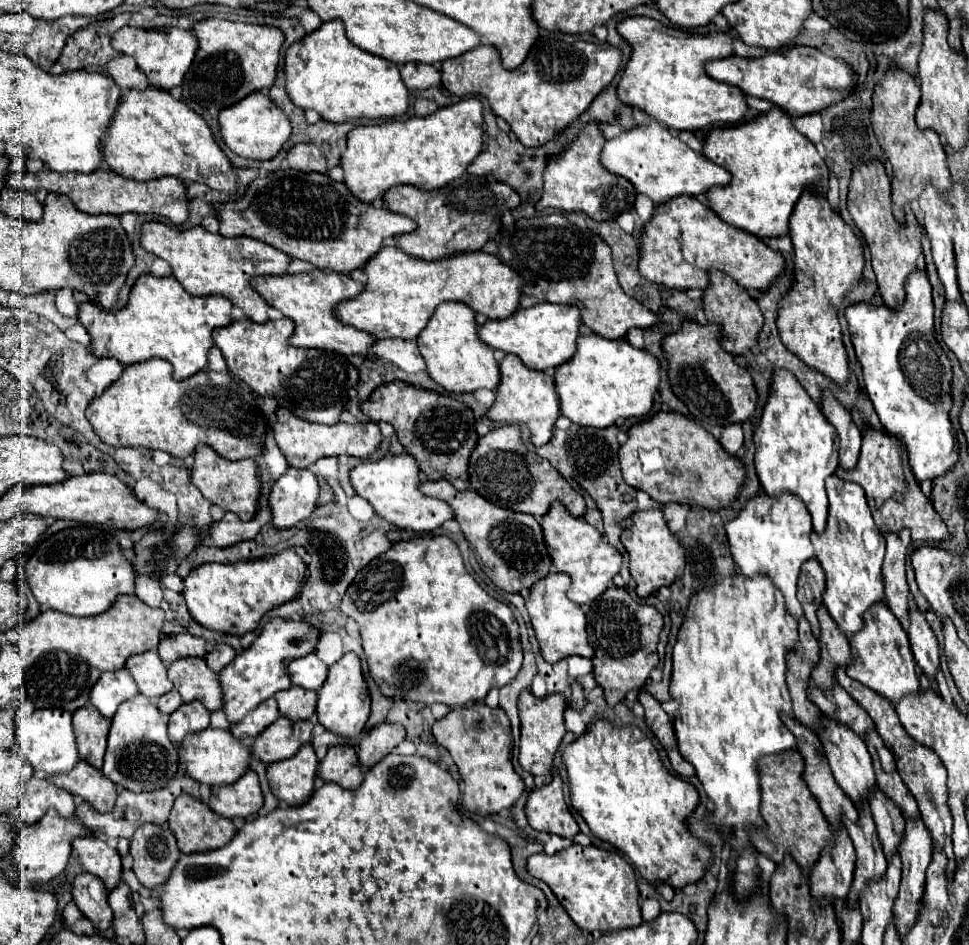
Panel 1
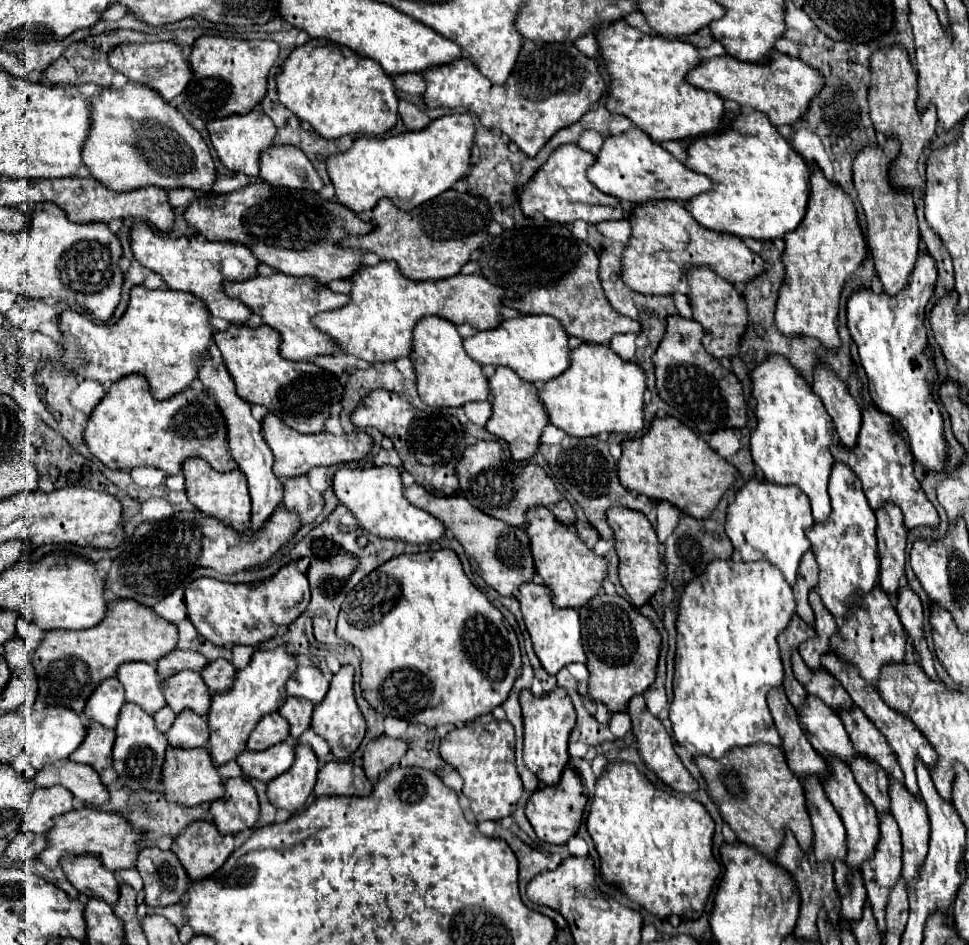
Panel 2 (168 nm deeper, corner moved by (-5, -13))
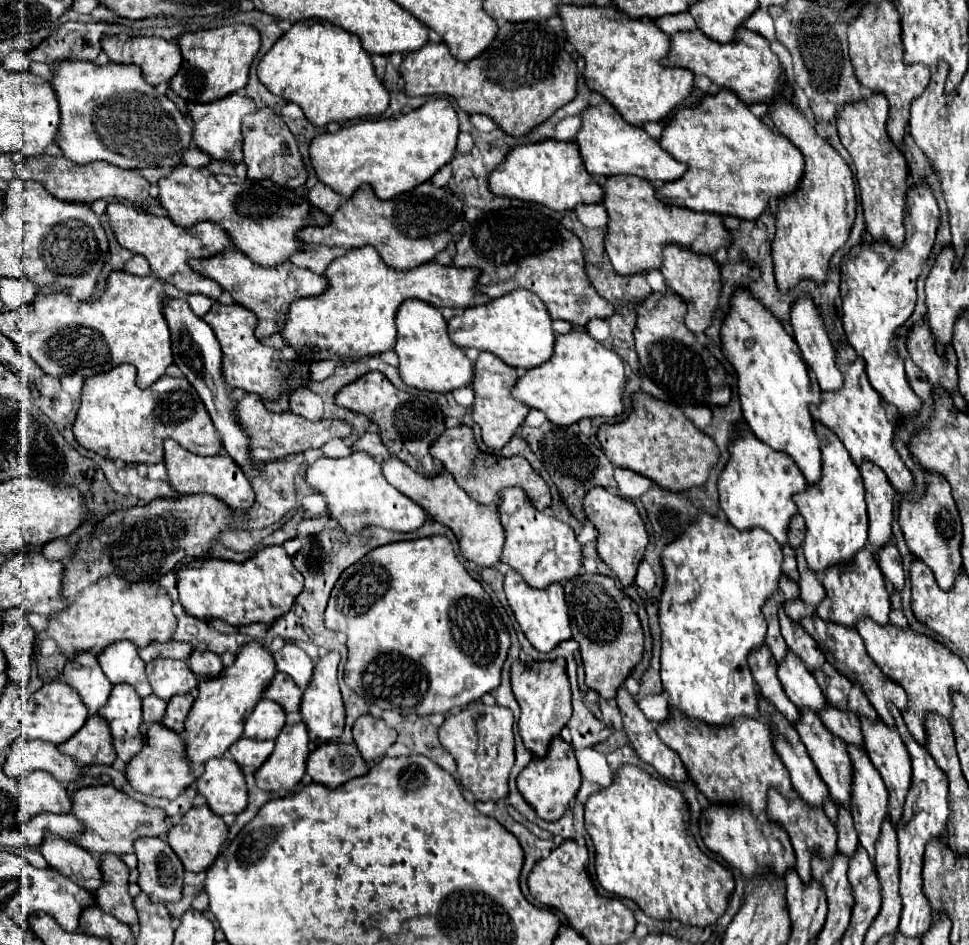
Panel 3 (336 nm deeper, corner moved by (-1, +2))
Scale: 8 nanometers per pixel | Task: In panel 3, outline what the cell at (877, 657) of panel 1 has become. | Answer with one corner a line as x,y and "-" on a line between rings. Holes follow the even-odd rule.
862,549
856,555
856,561
848,569
832,569
828,577
822,577
826,589
824,601
818,605
816,615
830,623
840,623
844,627
854,627
860,619
872,619
878,625
888,625
890,615
890,595
884,585
884,575
868,549

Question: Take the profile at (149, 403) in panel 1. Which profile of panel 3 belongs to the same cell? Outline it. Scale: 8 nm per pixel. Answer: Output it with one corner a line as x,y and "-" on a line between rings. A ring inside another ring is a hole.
118,365
108,373
100,373
94,377
88,377
84,381
82,397
80,397
80,409
74,423
74,437
76,441
108,459
120,459
124,463
160,463
164,459
162,443
164,439
178,441
184,449
196,453
196,455
218,455
222,449
220,439
216,437
216,429
212,425
212,419
208,417
208,411
202,403
202,399
196,395
194,387
186,377
160,377
152,387
138,389
136,385
136,371
134,365

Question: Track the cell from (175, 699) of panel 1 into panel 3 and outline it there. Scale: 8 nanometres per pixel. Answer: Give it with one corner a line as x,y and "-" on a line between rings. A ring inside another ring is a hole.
148,695
146,699
142,699
142,711
144,711
144,721
162,721
162,715
166,711
166,701
156,695

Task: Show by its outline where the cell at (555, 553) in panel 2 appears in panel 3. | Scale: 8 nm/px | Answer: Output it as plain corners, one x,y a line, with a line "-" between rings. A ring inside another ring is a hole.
520,487
502,491
502,503
498,511
506,529
502,561
508,563
518,573
522,573
528,585
536,589
544,589
552,583
566,583
572,577
580,575
582,545
578,543
576,533
568,523
552,517
550,513
538,511

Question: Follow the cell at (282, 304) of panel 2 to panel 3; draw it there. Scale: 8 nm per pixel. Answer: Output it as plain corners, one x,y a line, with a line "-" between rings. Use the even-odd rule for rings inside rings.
228,249
210,259
192,259
190,267
194,271
198,271
200,275
214,279
224,291
232,293
232,297
242,307
246,307
258,315
258,327
256,327
258,339
266,339
284,329
292,301
296,301
300,297
316,297
328,289
326,277
312,273
310,269
302,269
292,263
280,265
280,269
268,269
268,267
262,267
262,265
250,261
244,253
234,251
234,249

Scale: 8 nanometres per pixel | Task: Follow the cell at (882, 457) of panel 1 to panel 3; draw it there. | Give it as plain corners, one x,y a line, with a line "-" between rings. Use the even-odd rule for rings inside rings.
842,345
836,361
840,365
840,371
844,373
844,389
840,393
822,393
822,405
820,407
810,405
811,414
838,435
838,439
844,443
844,447
852,455
852,461
858,467
864,461
870,461
888,475
888,481
894,485
896,491
900,491
902,495
914,493
916,491
914,475
904,465
894,447
894,427
886,419
886,413
882,409
882,397
868,383
864,359
858,357
852,347

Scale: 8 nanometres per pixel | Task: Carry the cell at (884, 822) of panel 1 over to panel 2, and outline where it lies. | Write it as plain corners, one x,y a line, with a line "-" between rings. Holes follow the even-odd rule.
856,756
856,760
852,760
850,770
854,772
854,778
856,778
858,786
862,788
862,792
876,806
878,814
890,810
888,776
884,776
884,772
880,772
880,768
876,768
876,764
868,764
868,760
864,760
864,756

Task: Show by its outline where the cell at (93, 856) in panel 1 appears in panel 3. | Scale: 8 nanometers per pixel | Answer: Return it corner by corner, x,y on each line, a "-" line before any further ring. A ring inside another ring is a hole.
52,835
52,837
44,837
40,851
44,859
50,863
50,867
58,869
60,873
70,877
78,885
90,889
92,893
104,885
98,859
88,851
80,849
76,843

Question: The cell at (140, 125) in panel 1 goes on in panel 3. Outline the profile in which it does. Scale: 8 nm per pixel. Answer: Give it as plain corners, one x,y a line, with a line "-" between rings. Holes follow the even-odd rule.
62,61
54,71
52,85
56,85
56,95
60,97
62,127
58,145
64,151
66,159
78,165
88,165
92,161
108,163
116,161
124,163
118,165
122,169
144,169
144,167
174,169
178,165
184,165
184,151
192,143
192,125
166,95
160,95
156,87
146,83
140,67
120,63
108,63
100,67
88,61
82,61
80,65
68,65
68,61

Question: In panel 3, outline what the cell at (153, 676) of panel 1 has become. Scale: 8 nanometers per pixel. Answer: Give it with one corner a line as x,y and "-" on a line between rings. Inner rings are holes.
116,641
104,649
98,657
104,675
116,683
128,683
140,697
152,695
152,687
146,677
146,663
138,655
138,647
130,641

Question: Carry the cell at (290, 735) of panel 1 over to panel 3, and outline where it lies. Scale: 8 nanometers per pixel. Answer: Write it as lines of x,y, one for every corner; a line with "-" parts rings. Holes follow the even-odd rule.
240,737
232,747
230,755
238,765
252,765
260,767
274,751
274,741
258,741
258,739
248,739

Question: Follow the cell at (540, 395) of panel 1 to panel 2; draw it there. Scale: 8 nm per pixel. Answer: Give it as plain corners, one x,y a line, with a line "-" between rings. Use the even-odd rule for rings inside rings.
504,366
496,368
496,372
488,378
488,384
490,384
490,392
492,392
492,396
490,396
492,416
486,422
486,430
490,434
498,436
500,440
508,442
512,460
520,462
520,460
530,458
538,450
540,434
542,434
544,426
548,424
548,414
544,410
544,406
540,406
540,400
536,396
536,392
538,392
536,386
522,380
516,372
512,372

